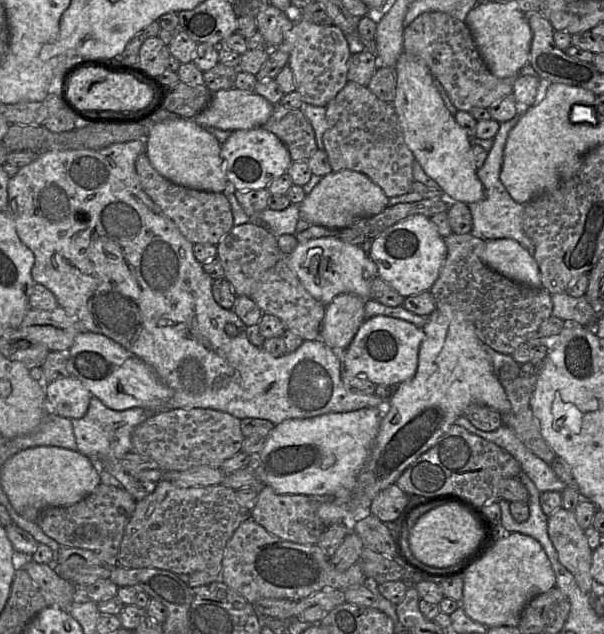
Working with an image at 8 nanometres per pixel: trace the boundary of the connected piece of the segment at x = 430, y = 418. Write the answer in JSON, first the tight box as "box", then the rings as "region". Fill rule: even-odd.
{"box":[317,304,511,531],"region":[[[443,304],[430,314],[422,329],[425,337],[419,348],[417,372],[411,380],[401,383],[387,402],[378,433],[354,489],[347,497],[322,499],[317,509],[317,514],[325,526],[339,523],[346,525],[350,531],[352,524],[370,515],[369,508],[376,495],[395,484],[405,469],[433,447],[470,405],[486,405],[500,414],[507,413],[511,409],[505,389],[494,371],[491,358],[467,314],[450,304]]]}

